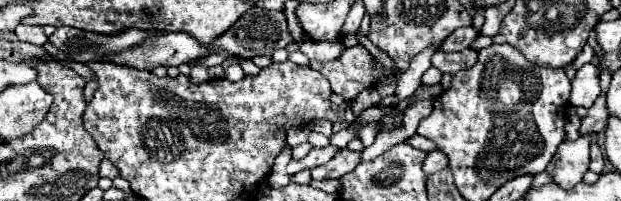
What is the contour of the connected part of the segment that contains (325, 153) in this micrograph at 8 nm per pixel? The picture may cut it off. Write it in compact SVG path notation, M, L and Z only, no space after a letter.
M331 144L325 146L325 148L311 148L311 152L309 152L303 160L299 160L299 162L291 160L289 166L287 166L287 172L289 172L289 174L295 174L295 172L299 172L299 170L303 170L303 168L321 166L321 164L329 162L329 158L333 158L337 152L339 152L339 148L337 148L337 146L331 146Z

